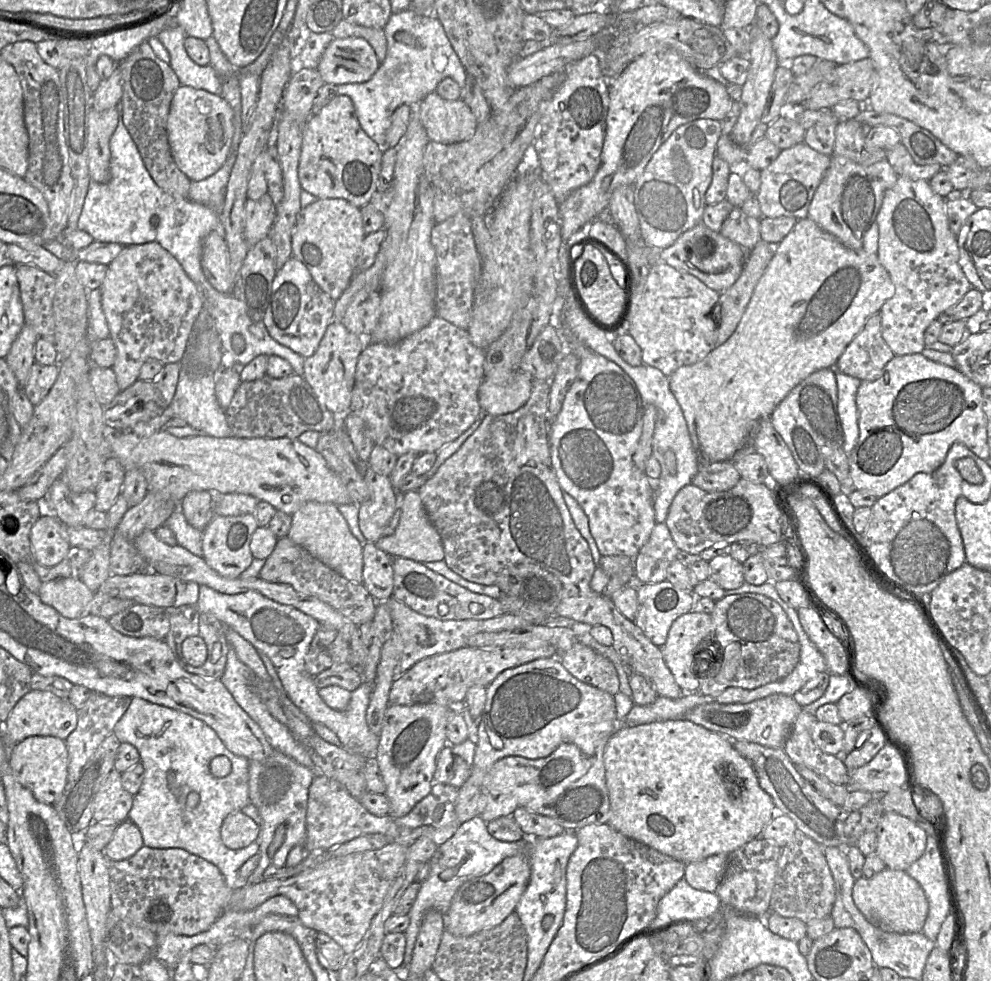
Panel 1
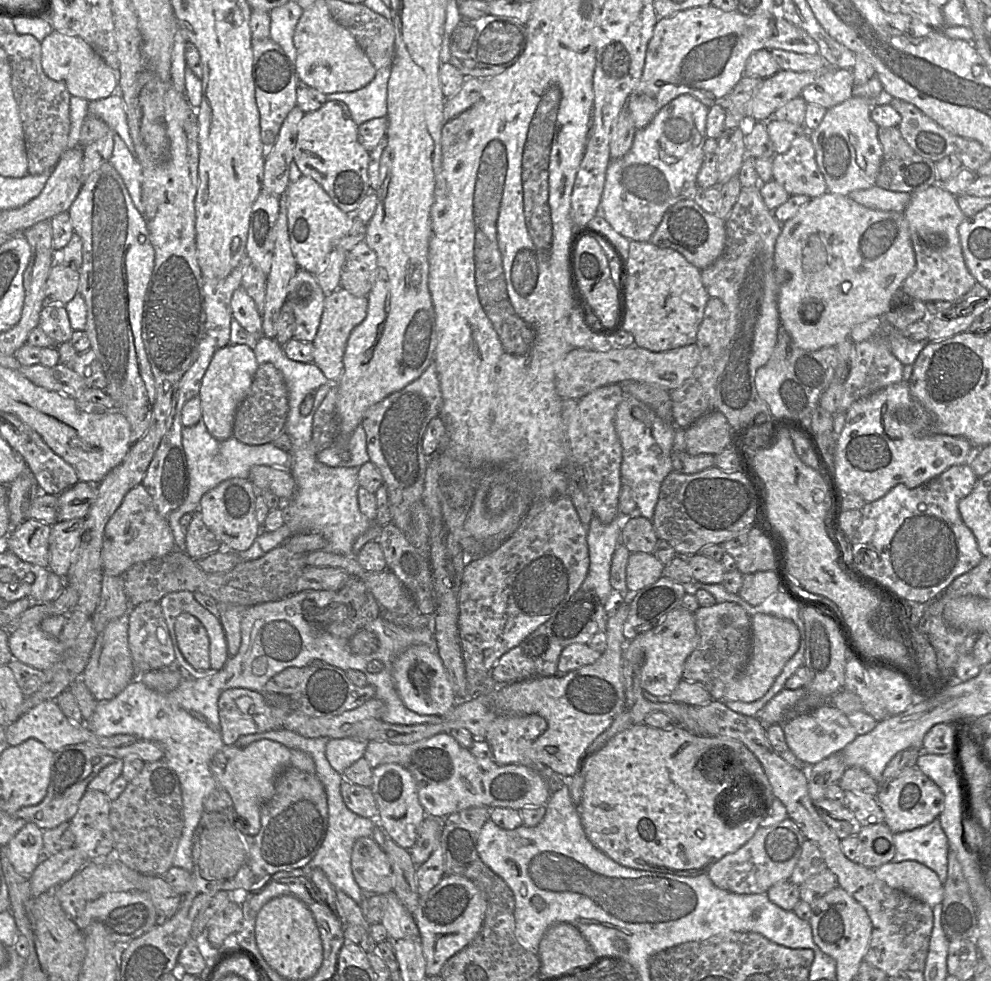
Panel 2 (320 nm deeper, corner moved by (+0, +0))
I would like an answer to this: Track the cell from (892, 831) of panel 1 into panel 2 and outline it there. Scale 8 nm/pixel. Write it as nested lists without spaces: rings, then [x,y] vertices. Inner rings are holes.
[[[916,765],[890,781],[879,781],[877,802],[884,812],[884,823],[893,834],[930,824],[944,809],[944,794],[939,786]]]

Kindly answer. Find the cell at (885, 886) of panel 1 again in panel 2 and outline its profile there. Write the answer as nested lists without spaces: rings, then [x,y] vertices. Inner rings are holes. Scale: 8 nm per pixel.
[[[890,862],[874,869],[874,872],[889,887],[900,890],[930,907],[942,903],[944,899],[943,884],[938,875],[919,862]]]

